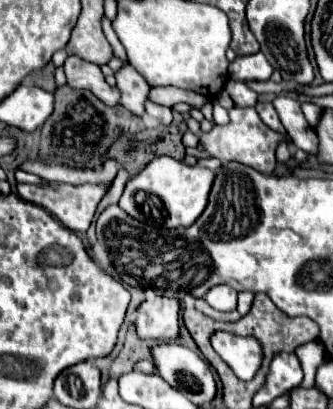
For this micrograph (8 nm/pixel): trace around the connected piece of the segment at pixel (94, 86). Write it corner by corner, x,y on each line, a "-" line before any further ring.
68,57
64,63
64,73
66,83
72,89
86,89
108,107
120,105
120,91
104,81
98,65
82,65
82,61
74,61
74,57

